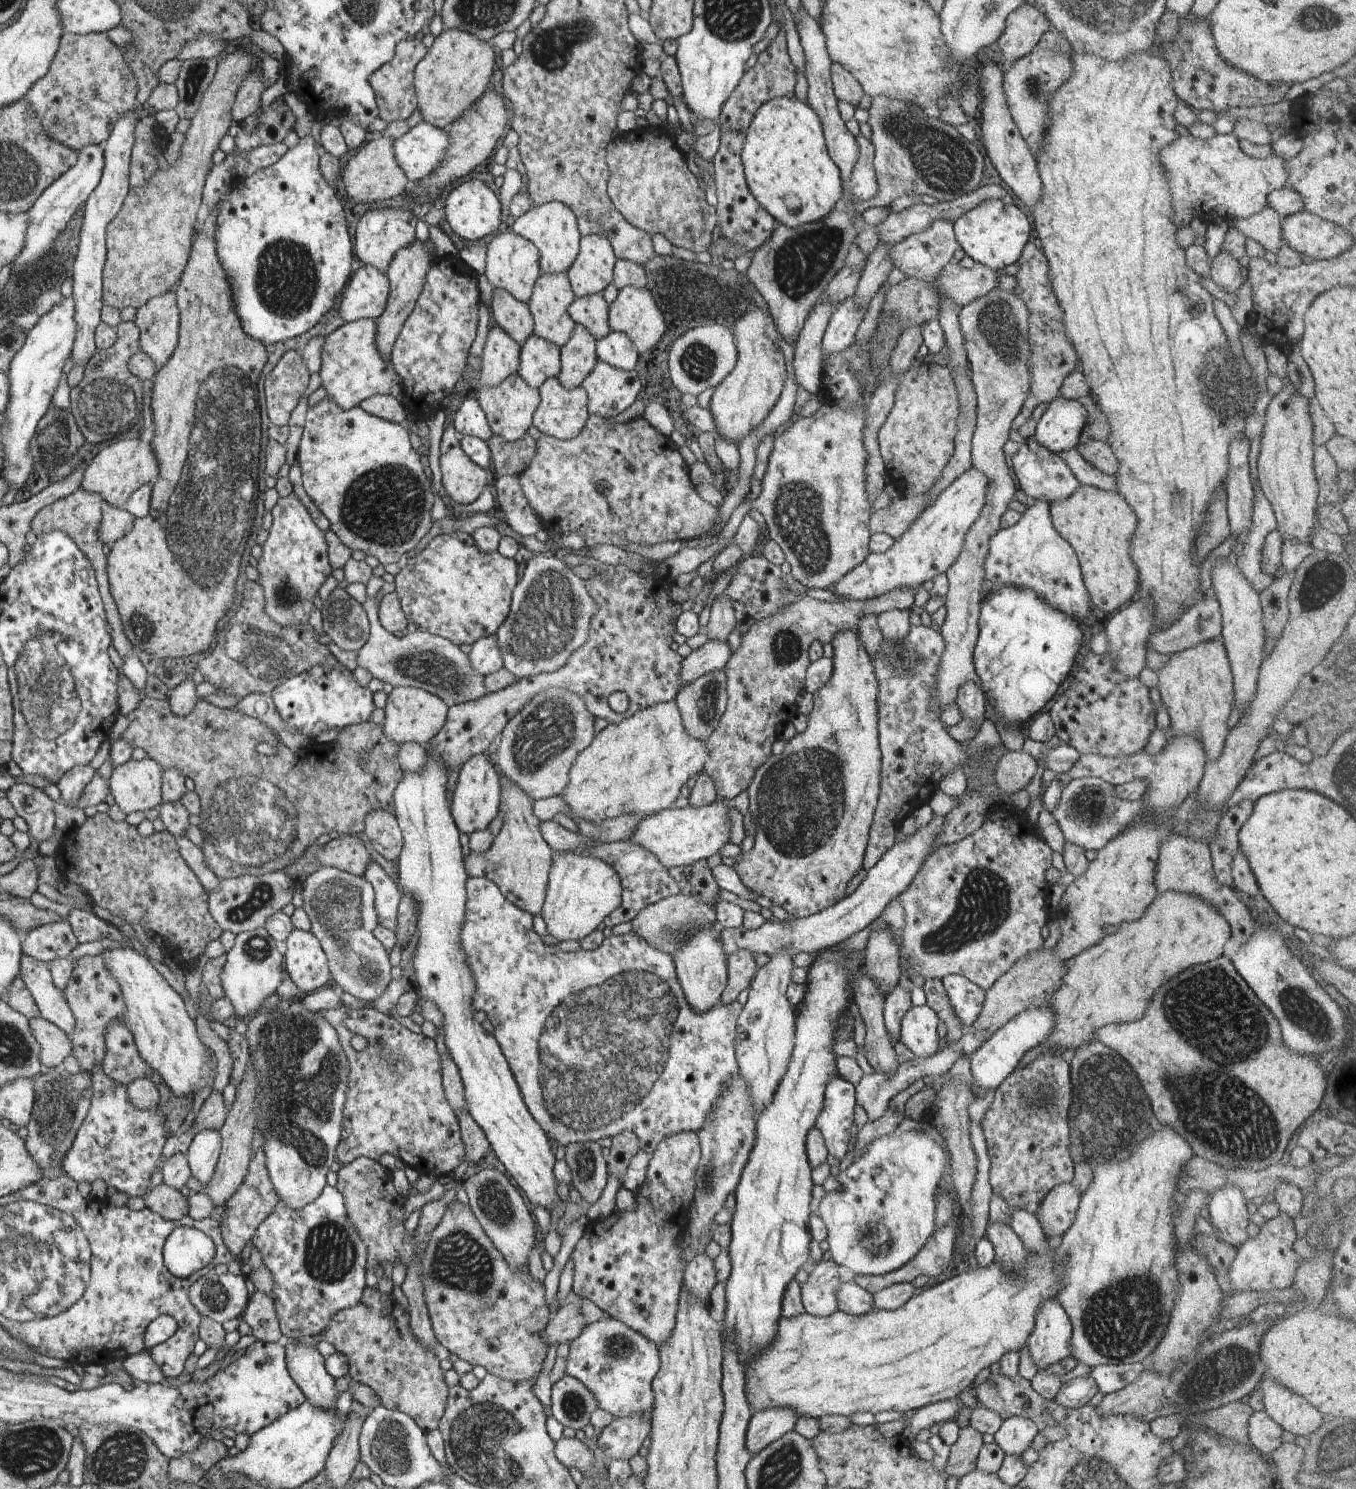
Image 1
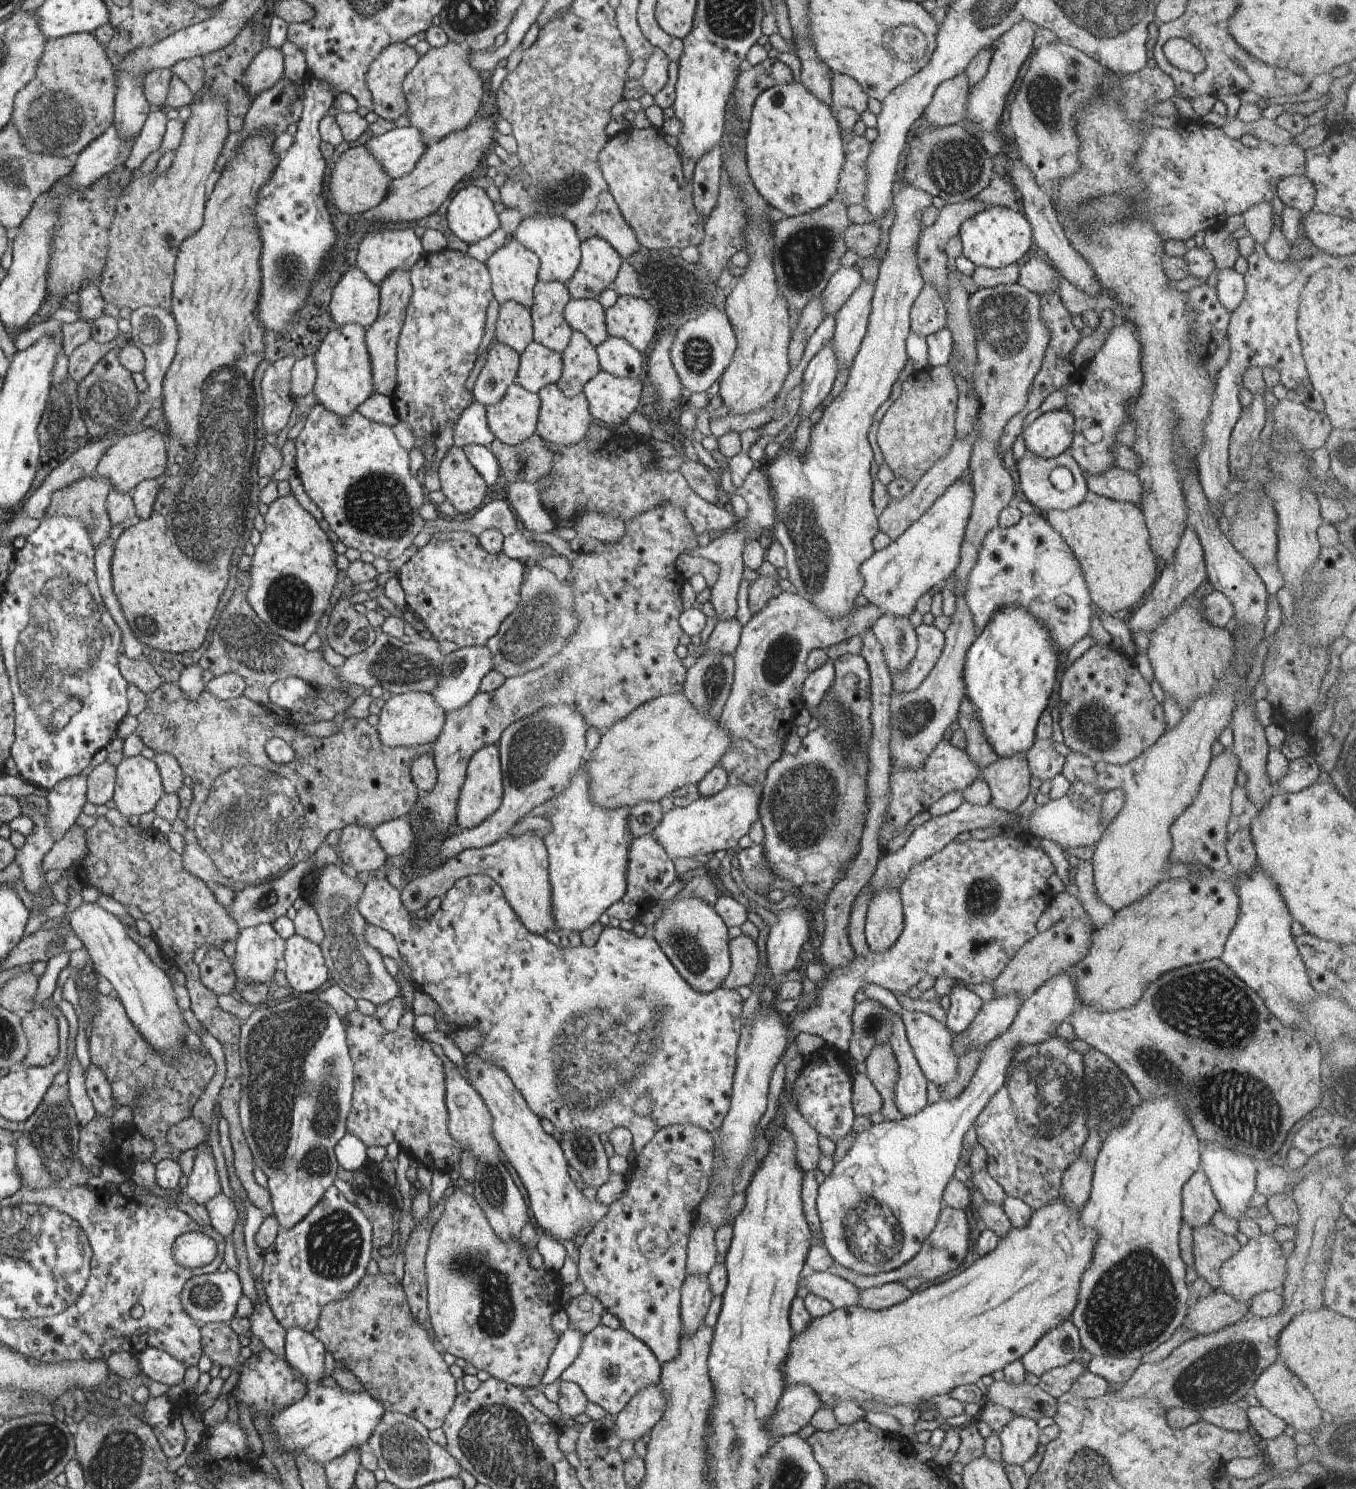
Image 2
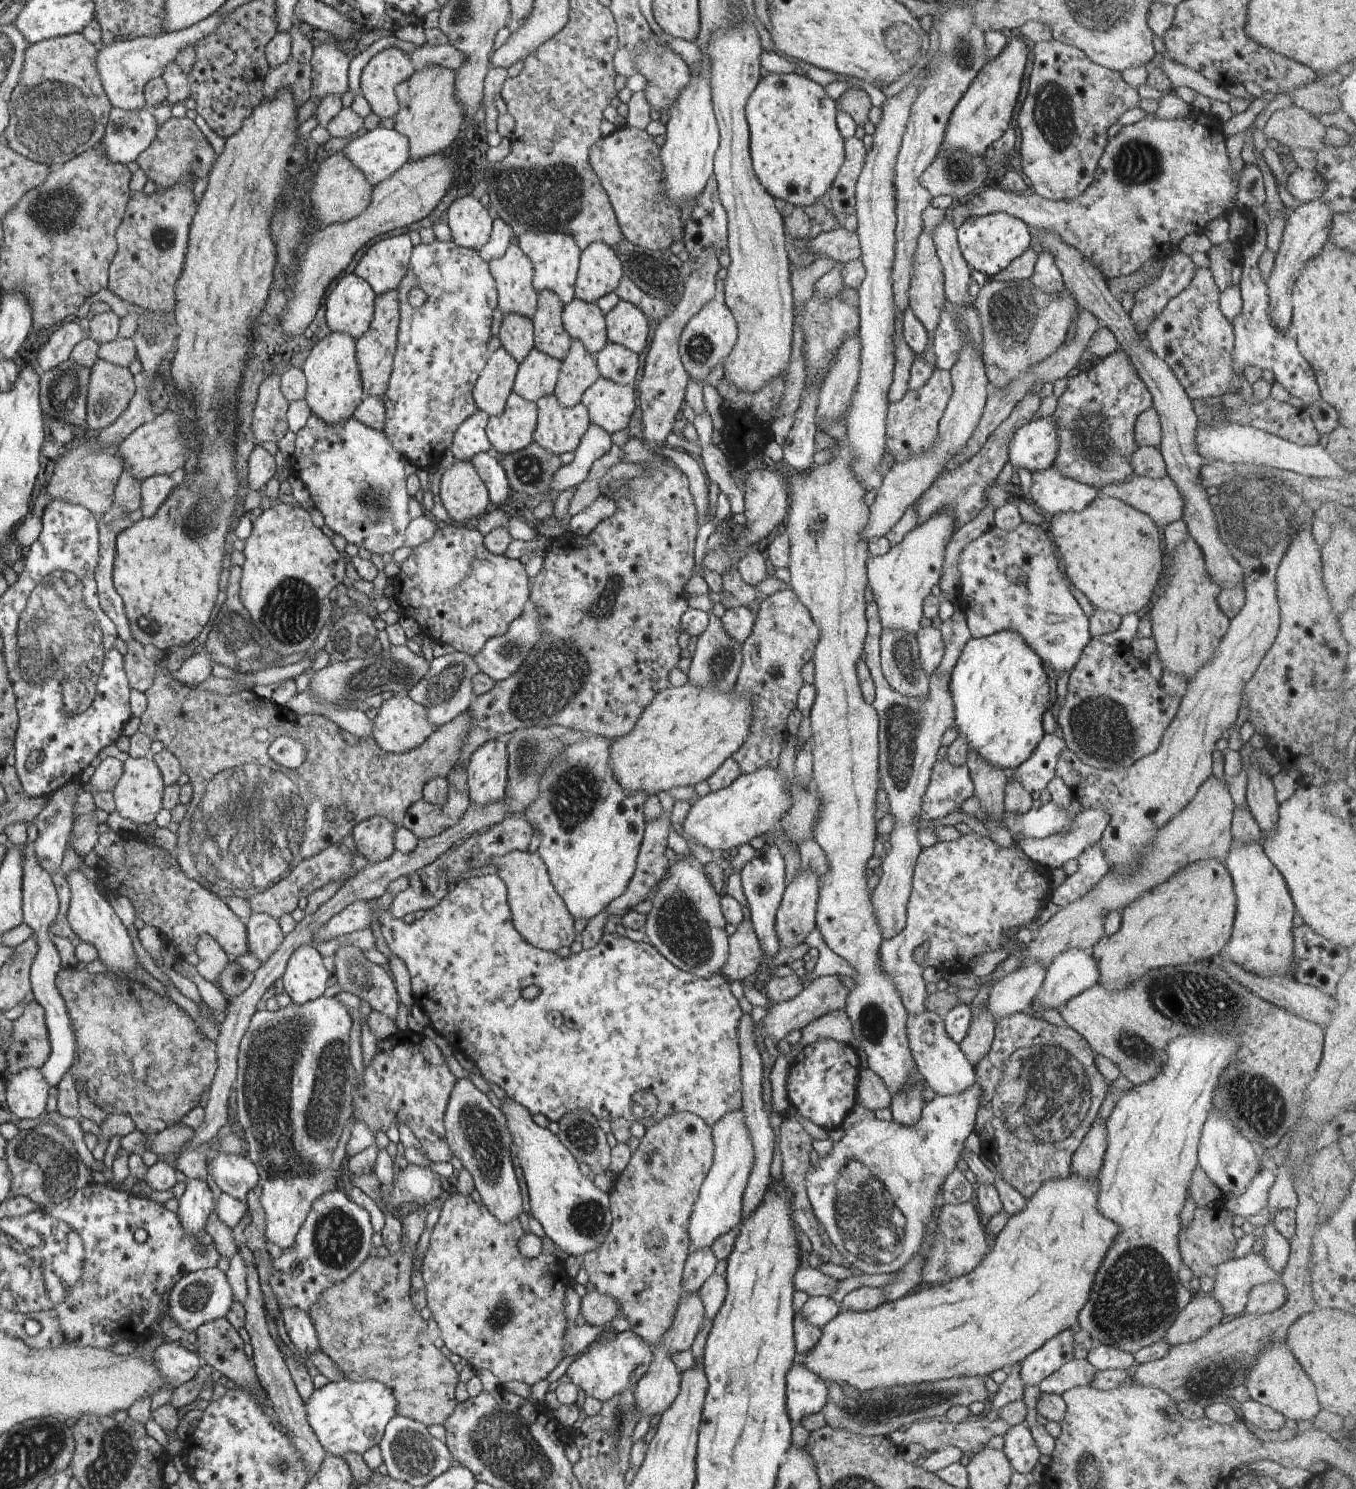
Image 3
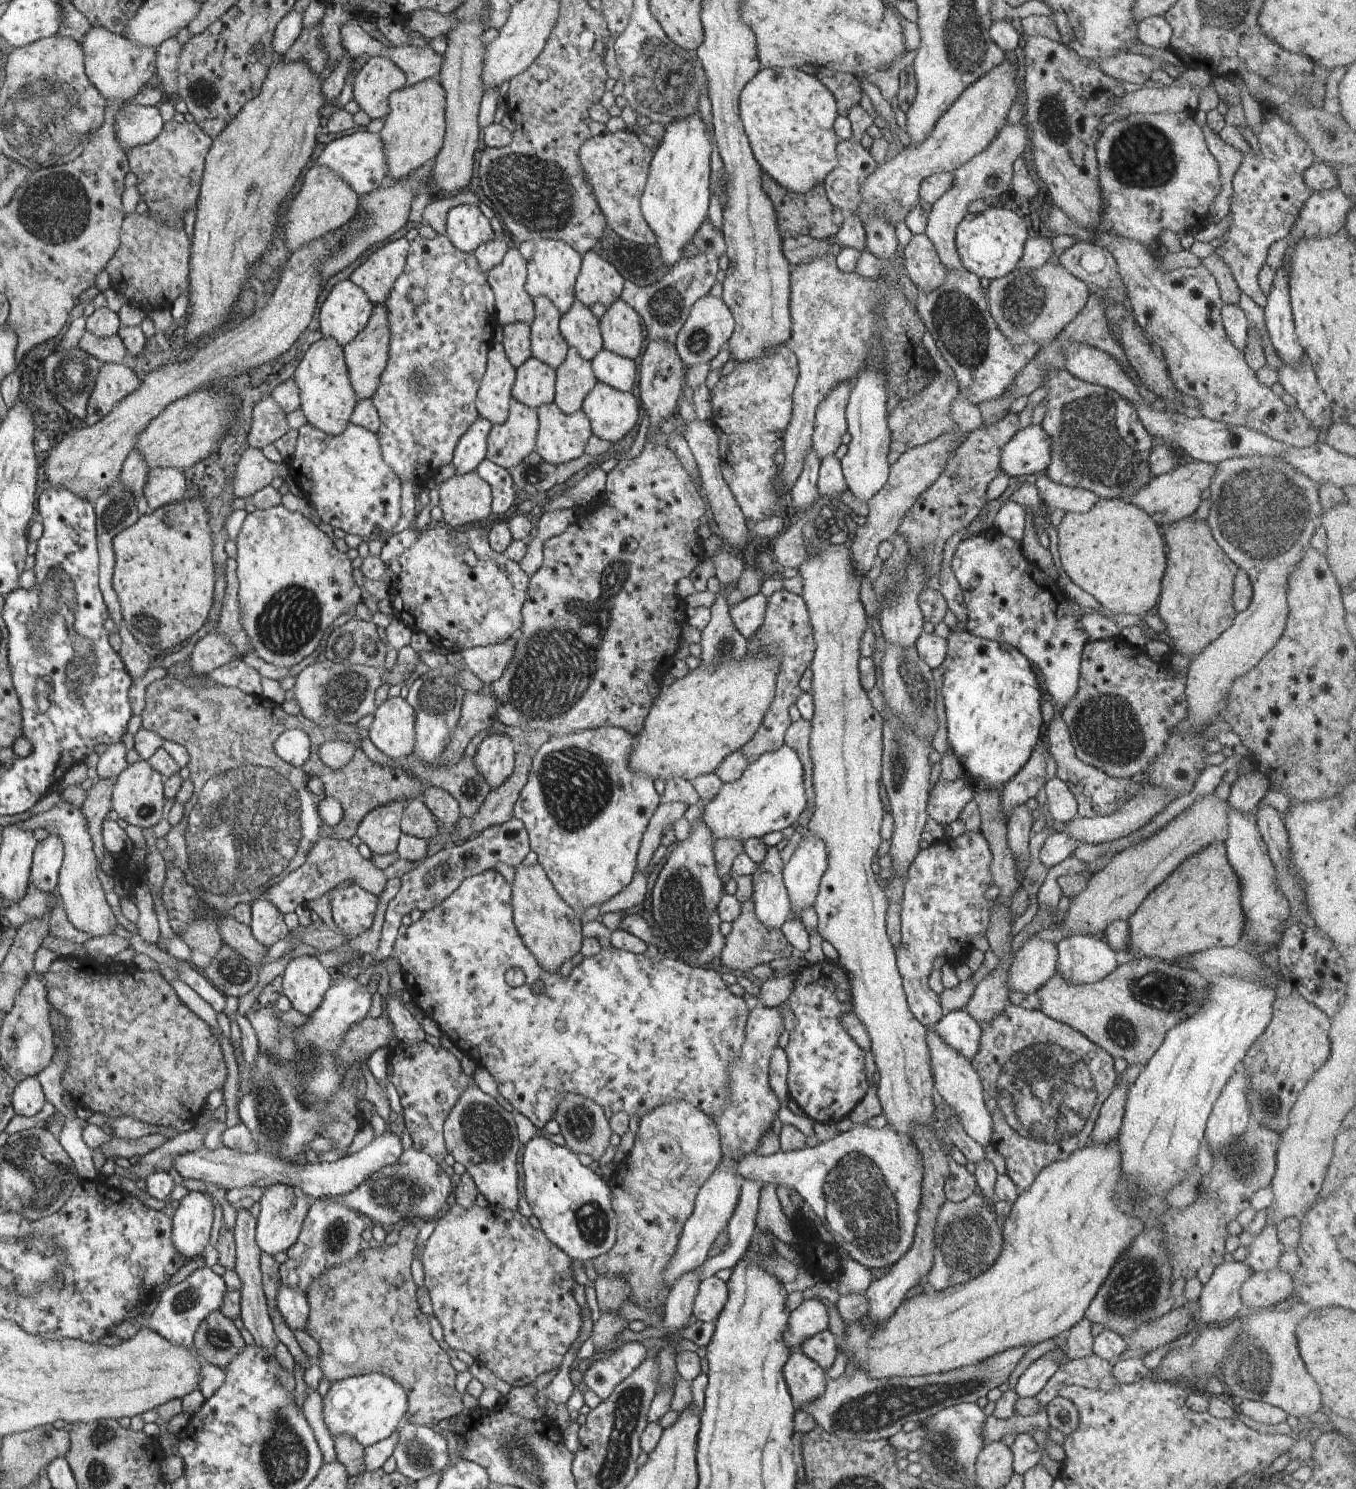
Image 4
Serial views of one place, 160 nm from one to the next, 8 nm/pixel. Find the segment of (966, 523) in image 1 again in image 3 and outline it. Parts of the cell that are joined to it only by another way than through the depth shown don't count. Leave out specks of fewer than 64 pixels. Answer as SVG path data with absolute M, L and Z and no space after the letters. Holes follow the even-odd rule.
M943 507L915 525L901 542L890 546L882 555L868 555L865 561L866 586L871 590L881 628L903 629L916 634L920 628L922 602L940 581L945 544L953 533L954 512L951 507Z

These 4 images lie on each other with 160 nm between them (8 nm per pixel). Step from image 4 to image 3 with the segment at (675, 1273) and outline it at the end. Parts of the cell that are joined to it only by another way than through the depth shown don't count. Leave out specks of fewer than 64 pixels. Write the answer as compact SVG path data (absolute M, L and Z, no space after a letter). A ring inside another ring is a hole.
M741 1106L724 1114L712 1127L712 1165L699 1187L697 1200L693 1203L688 1220L687 1232L690 1240L688 1252L709 1247L710 1244L728 1230L740 1224L742 1194L752 1169L754 1152L749 1131L744 1123Z

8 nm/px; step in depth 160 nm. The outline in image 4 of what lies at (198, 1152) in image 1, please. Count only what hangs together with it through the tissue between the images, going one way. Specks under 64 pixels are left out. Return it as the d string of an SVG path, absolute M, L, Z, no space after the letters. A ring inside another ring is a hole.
M188 1192L175 1208L172 1219L172 1243L177 1252L191 1261L201 1255L209 1242L213 1221L210 1198L201 1192Z

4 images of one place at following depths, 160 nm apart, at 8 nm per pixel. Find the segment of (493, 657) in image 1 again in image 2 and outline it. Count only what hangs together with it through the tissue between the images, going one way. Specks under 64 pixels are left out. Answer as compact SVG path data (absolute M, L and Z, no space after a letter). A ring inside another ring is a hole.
M486 645L458 648L444 656L440 679L429 694L446 711L461 708L476 696L477 684L493 666L493 654Z

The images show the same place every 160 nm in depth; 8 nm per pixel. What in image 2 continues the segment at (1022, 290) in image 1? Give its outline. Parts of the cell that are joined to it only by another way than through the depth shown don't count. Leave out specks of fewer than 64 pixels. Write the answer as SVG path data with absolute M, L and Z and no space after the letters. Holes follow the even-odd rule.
M1049 291L1048 293L1039 293L1038 296L1038 307L1040 321L1043 326L1048 330L1048 335L1050 339L1048 340L1048 345L1046 346L1044 357L1037 371L1037 374L1032 380L1031 386L1029 387L1028 397L1025 406L1017 413L1012 416L1005 424L1002 430L1000 439L998 440L998 447L1000 448L1000 455L1006 450L1011 448L1015 437L1022 432L1021 425L1023 418L1031 412L1031 410L1037 410L1039 405L1043 402L1043 399L1057 389L1066 386L1071 378L1071 375L1075 371L1070 363L1070 354L1075 348L1075 345L1080 340L1079 332L1073 327L1070 320L1070 314L1065 310L1065 307L1061 304L1060 298L1057 292ZM1065 357L1067 359L1065 359Z

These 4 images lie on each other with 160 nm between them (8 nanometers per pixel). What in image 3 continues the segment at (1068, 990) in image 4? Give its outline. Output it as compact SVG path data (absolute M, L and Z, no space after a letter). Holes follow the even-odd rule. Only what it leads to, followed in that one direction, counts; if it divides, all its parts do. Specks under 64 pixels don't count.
M1201 960L1201 962L1195 961L1183 966L1173 966L1173 968L1166 966L1149 969L1139 981L1134 981L1131 985L1128 985L1118 993L1107 992L1101 985L1095 983L1092 987L1081 991L1077 996L1071 997L1058 1010L1058 1013L1065 1021L1067 1027L1072 1028L1078 1035L1081 1035L1090 1046L1090 1049L1096 1054L1101 1054L1101 1056L1109 1058L1109 1060L1117 1066L1121 1076L1125 1077L1133 1086L1151 1080L1161 1070L1166 1060L1164 1048L1168 1045L1169 1041L1177 1038L1177 1036L1185 1036L1185 1034L1211 1034L1211 1032L1213 1032L1213 1034L1217 1032L1217 1034L1221 1035L1231 1034L1231 1036L1239 1036L1239 1038L1241 1038L1239 1052L1237 1052L1237 1056L1233 1056L1233 1060L1231 1060L1229 1066L1221 1072L1220 1079L1216 1082L1212 1092L1212 1108L1210 1112L1213 1112L1214 1109L1221 1113L1225 1118L1229 1119L1229 1122L1233 1123L1233 1126L1236 1127L1238 1133L1243 1136L1245 1140L1253 1144L1258 1151L1265 1151L1267 1148L1275 1146L1275 1144L1281 1140L1281 1136L1288 1131L1287 1128L1292 1128L1293 1124L1296 1124L1300 1113L1303 1112L1303 1102L1305 1102L1305 1094L1303 1092L1307 1084L1315 1077L1315 1068L1317 1068L1317 1063L1321 1056L1321 1048L1323 1048L1323 1030L1318 1025L1298 1018L1294 1014L1259 998L1248 988L1245 988L1236 980L1233 980L1220 963L1219 966L1213 966L1209 960Z

